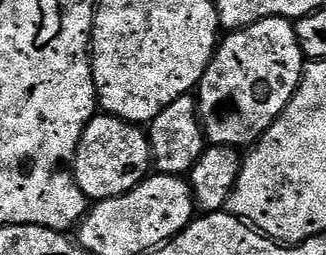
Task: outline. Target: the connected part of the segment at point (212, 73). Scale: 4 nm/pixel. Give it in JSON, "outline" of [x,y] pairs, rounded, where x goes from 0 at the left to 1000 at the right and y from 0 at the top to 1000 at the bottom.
{"outline":[[[850,63],[847,71],[810,71],[798,86],[785,86],[773,102],[758,110],[733,110],[709,122],[706,141],[678,161],[669,184],[656,196],[656,220],[644,231],[644,251],[632,267],[632,282],[620,298],[620,318],[610,322],[601,349],[601,404],[607,416],[607,463],[620,475],[620,529],[632,537],[644,565],[687,565],[702,580],[739,584],[742,565],[752,573],[776,569],[798,537],[813,525],[822,506],[837,494],[853,455],[883,416],[883,400],[902,376],[902,361],[914,345],[914,325],[926,314],[926,275],[933,263],[933,224],[926,216],[926,184],[914,176],[914,153],[908,149],[908,118],[899,90],[871,71]]]}

